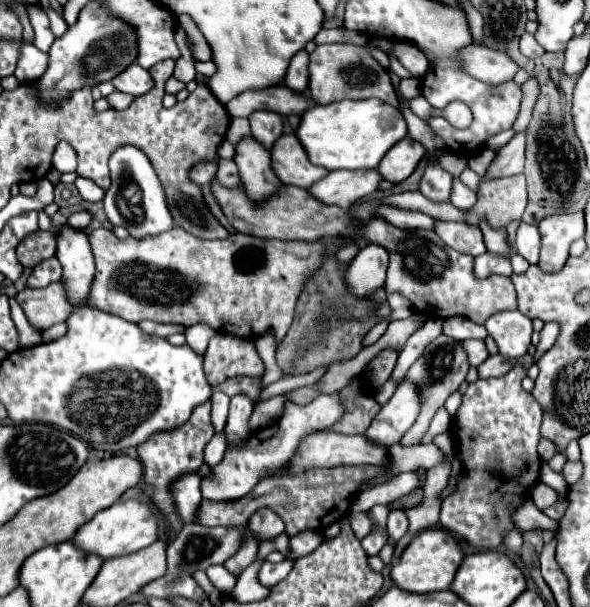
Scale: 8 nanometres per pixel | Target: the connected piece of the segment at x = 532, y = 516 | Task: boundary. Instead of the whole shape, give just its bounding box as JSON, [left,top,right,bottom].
[515,502,559,540]

